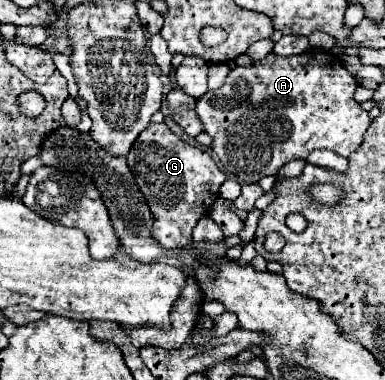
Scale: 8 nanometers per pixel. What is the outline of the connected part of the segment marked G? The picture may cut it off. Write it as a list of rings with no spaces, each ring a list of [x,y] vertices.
[[[161,122],[149,124],[149,128],[141,132],[127,156],[127,166],[151,210],[151,236],[167,250],[189,246],[193,242],[191,230],[211,212],[211,206],[219,198],[219,186],[225,182],[225,174],[217,168],[211,154],[203,148],[185,144]]]

